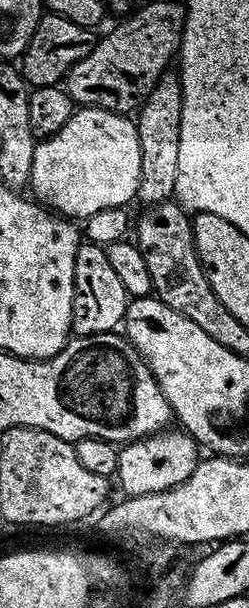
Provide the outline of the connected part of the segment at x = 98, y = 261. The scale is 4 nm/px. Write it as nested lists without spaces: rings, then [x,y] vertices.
[[[82,243],[75,262],[75,302],[73,332],[81,338],[97,338],[100,332],[120,329],[131,303],[131,295],[118,271],[112,266],[110,253],[102,245]]]

